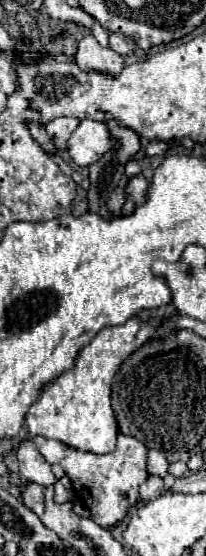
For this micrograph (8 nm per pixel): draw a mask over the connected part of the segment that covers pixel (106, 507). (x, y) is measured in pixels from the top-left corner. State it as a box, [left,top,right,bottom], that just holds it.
[33,435,149,529]

